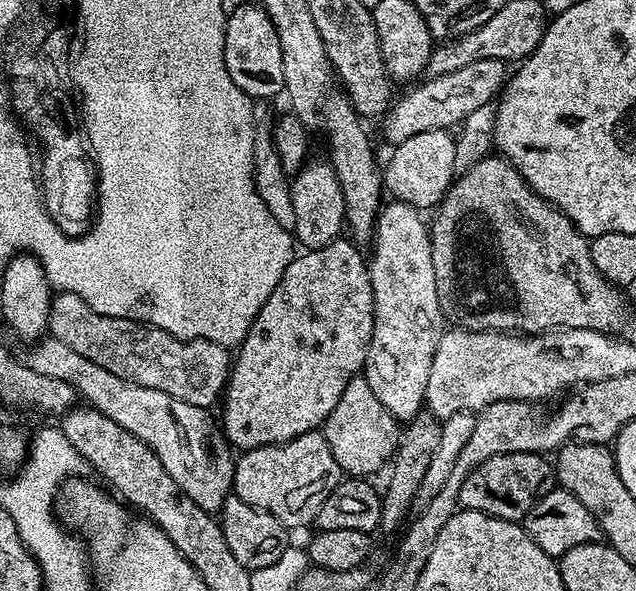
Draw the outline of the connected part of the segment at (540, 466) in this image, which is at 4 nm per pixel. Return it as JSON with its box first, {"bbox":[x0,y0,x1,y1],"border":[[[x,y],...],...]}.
{"bbox":[457,452,557,522],"border":[[[507,452],[486,458],[468,474],[458,490],[457,505],[470,512],[484,512],[513,522],[523,521],[526,513],[546,494],[557,488],[553,461],[539,452]]]}

